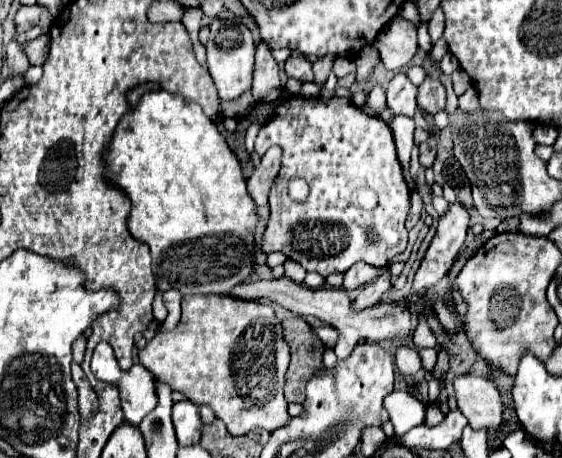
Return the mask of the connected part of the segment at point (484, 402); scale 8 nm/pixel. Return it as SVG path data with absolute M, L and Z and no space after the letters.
M463 375L463 377L455 379L455 391L457 391L457 405L475 431L481 431L481 429L485 429L489 433L499 431L499 427L503 423L503 401L491 381L485 381L481 377L473 377L473 375Z

